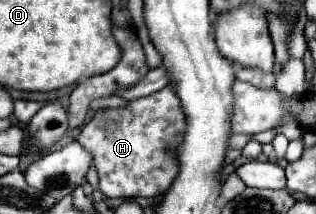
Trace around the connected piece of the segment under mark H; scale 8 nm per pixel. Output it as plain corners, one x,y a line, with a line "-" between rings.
173,85
165,89
131,101
123,109
101,109
93,115
93,119
83,127
79,135
79,143
91,151
93,163
99,171
99,189
105,197
157,197
169,189
169,183
177,177
177,157
169,155
169,147
177,147
181,143
181,131
185,129
185,113
181,111
181,103

